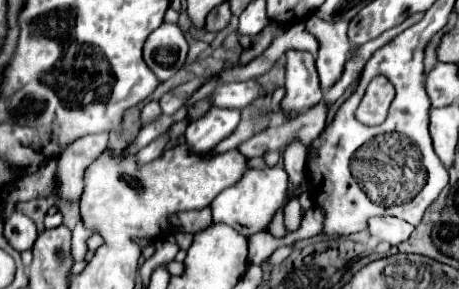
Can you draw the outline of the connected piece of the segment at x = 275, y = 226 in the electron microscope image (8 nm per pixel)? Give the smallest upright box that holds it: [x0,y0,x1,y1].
[267,203,289,239]

